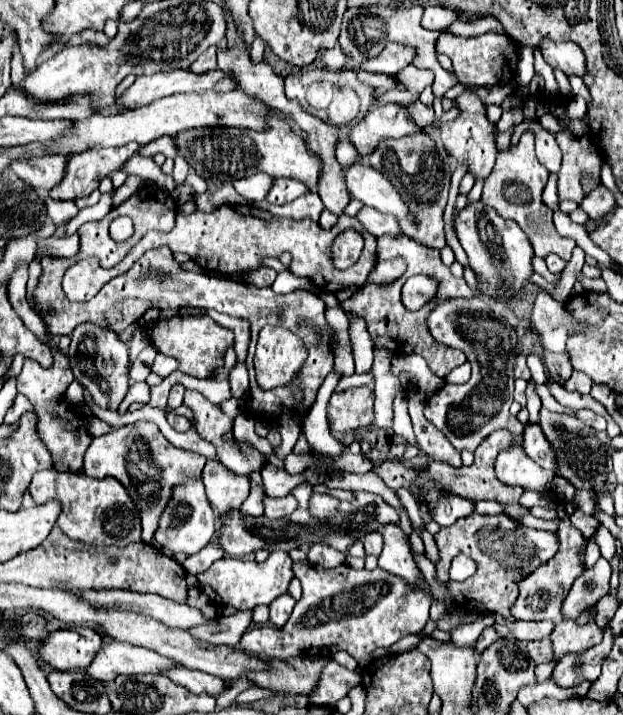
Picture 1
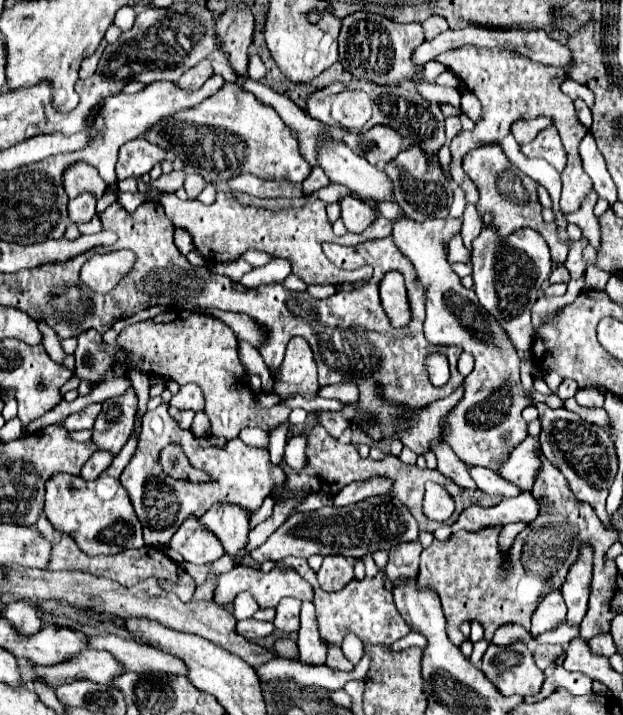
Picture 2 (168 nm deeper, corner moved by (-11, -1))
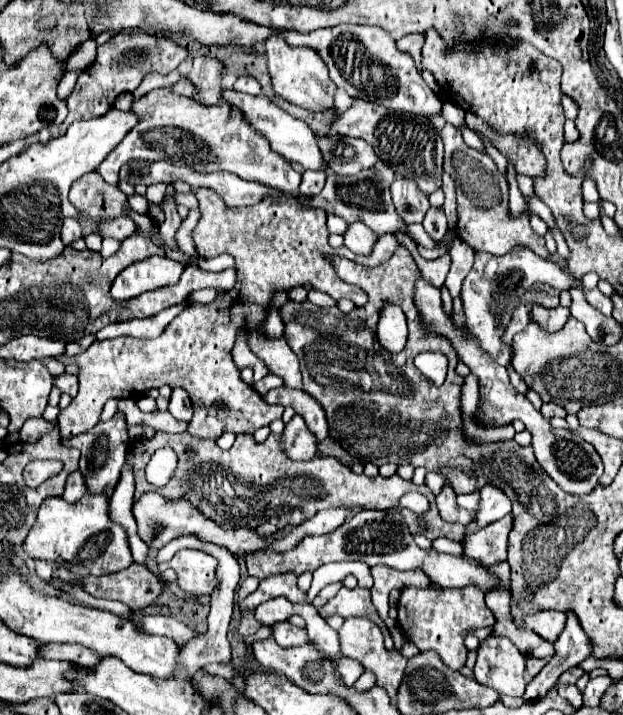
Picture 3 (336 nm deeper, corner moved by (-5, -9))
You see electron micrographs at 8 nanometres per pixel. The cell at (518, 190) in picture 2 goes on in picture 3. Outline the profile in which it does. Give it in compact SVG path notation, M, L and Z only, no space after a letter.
M446 124L440 136L444 140L444 170L456 182L458 236L464 242L468 242L474 250L490 252L496 256L502 256L510 252L510 248L520 244L534 250L542 258L550 258L550 252L546 250L546 244L544 244L544 236L538 236L530 228L530 212L524 212L522 216L510 214L508 182L506 182L506 176L498 170L496 162L486 152L478 152L466 146L460 136L460 130L452 124Z

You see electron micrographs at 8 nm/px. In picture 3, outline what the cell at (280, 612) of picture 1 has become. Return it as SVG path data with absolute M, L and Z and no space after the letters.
M276 622L270 626L270 630L272 630L272 638L280 646L302 646L302 644L310 642L306 630L292 626L290 622Z

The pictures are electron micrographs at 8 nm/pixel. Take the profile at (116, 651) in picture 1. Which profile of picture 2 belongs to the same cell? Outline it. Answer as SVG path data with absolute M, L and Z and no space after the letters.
M84 650L68 660L62 660L56 666L38 666L38 664L20 664L20 680L22 686L32 686L36 676L44 678L50 688L58 688L60 684L68 684L72 680L92 680L96 684L110 684L124 668L116 662L108 652Z

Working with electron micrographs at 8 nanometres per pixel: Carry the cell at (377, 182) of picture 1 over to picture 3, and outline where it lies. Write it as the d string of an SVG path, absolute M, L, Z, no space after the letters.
M226 90L222 94L222 100L228 102L228 104L234 104L236 108L240 108L242 114L246 116L246 120L250 120L250 124L270 140L270 146L274 148L274 152L282 154L288 162L296 162L304 170L318 170L318 172L320 170L328 170L328 164L324 162L322 152L318 148L318 138L310 130L310 126L306 122L286 114L282 108L278 108L264 94L252 96L252 94L242 94L242 92L236 92L236 90Z

